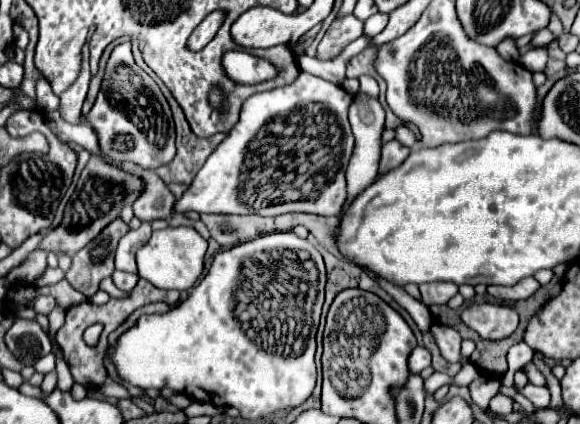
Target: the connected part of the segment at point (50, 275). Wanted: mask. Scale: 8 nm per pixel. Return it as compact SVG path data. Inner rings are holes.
M47 267L45 269L45 273L41 275L41 277L37 277L31 285L37 285L37 287L45 287L45 285L53 285L53 283L57 283L57 281L61 281L63 279L63 271L57 267L57 269L51 269L51 267Z

